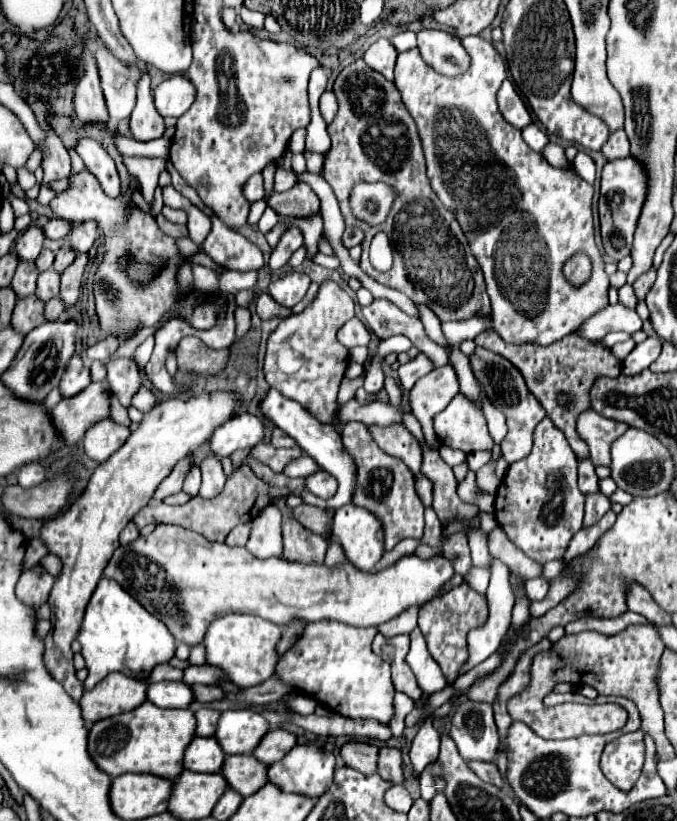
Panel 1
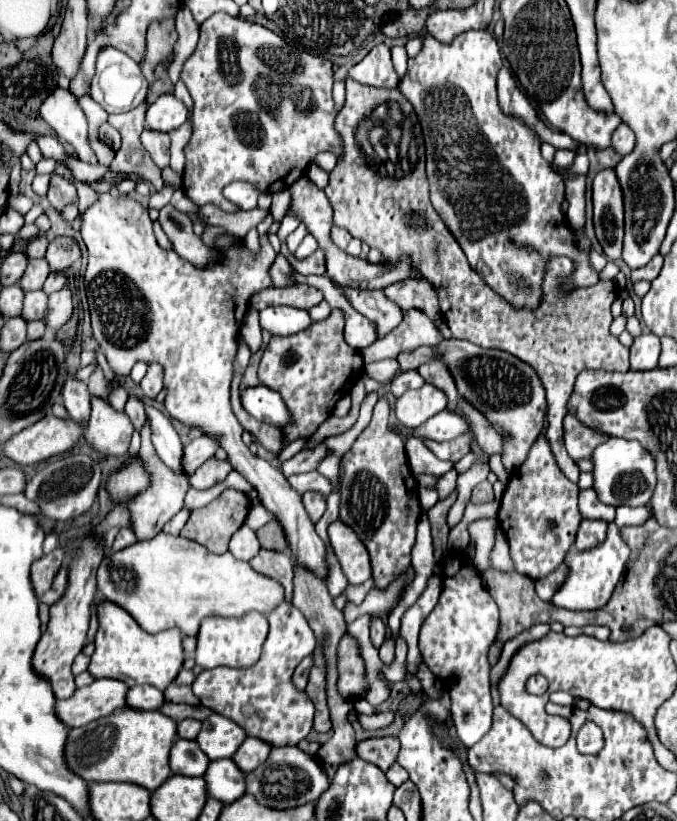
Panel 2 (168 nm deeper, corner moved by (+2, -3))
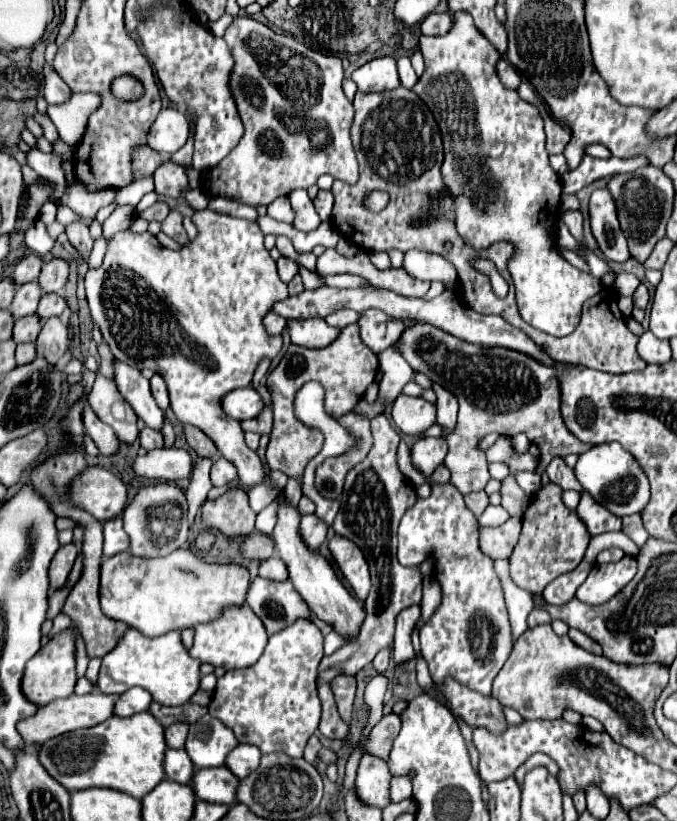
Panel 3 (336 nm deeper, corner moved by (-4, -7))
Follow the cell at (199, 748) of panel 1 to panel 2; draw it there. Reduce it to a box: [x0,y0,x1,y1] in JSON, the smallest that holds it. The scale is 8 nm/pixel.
[169,739,209,777]

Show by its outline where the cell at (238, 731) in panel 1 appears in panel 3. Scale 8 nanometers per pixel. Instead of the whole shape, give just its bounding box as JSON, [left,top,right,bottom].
[185,715,239,769]

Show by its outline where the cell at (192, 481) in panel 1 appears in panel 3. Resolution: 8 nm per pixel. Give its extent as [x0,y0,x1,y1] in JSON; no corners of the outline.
[113,359,163,431]

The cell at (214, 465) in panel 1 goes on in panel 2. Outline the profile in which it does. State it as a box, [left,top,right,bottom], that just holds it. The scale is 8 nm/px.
[189,457,231,489]

